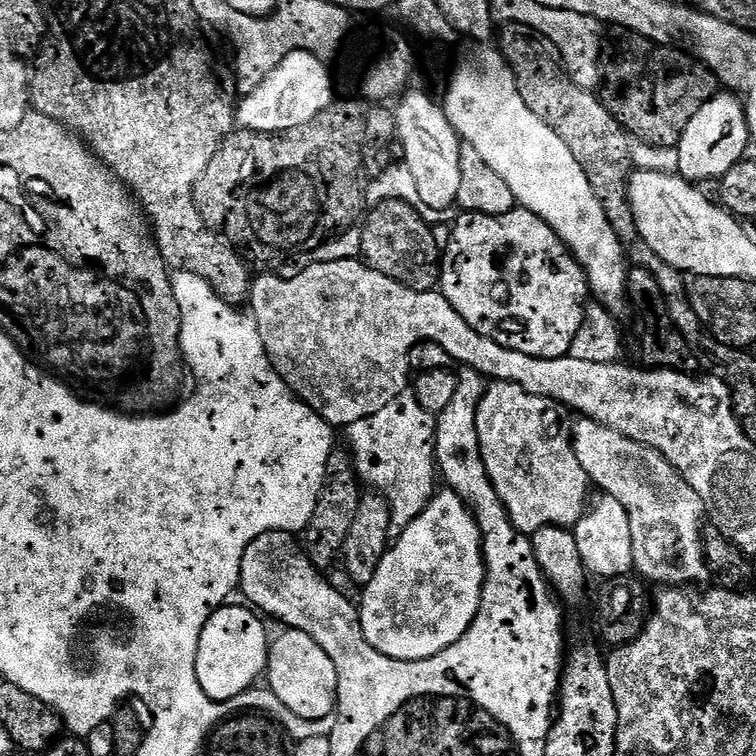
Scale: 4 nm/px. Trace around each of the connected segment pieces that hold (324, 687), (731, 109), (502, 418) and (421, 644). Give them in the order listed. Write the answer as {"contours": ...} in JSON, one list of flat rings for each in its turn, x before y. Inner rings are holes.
{"contours":[[[291,630,281,633,277,640,275,637,271,641,268,649,267,687,294,714,304,719,322,719,333,715,336,710,338,674,334,670,334,662,330,662,330,654,326,654,326,650,322,650,322,646,318,646,310,634]],[[724,94,719,98,709,99,704,107,688,124,688,131,682,134,678,150,678,173,689,182,703,182,705,180,719,180,738,161,745,159,750,143,747,131,744,131,743,103,735,95],[733,128,736,132,728,132],[740,131,740,132,738,132]],[[501,380,491,381,484,389,484,397,478,405,478,442,486,474,498,490,502,506,506,506,508,517,517,530,531,534,542,530,542,526,556,524,559,528,572,528,583,518,590,504,590,481,578,454,572,445,572,428,564,421,565,409,557,400,547,400,538,394,522,390]],[[450,490,443,491,437,491,433,495,432,501,426,506,426,510,422,510,422,514,418,514,418,518,414,522,410,522,410,526,399,529,397,536,400,537,397,540,395,537,391,541,388,551,380,559,380,565,374,574,374,578,370,578,370,582,363,585,364,597,358,600,360,625,366,642,370,642,370,646,374,646,374,650,378,650,395,660,425,660,442,650,446,650,451,644,458,642,458,638,462,638,462,634,466,634,466,630,472,625,480,609,480,599,484,589,484,538,480,535,480,528,476,525,471,510,468,509,467,504,462,502,462,498,458,498,458,494,454,494]]]}

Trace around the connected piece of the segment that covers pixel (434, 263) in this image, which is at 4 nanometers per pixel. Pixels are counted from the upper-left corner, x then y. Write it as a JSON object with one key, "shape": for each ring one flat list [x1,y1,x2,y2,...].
{"shape":[[389,198,363,217,361,227,361,252,363,263,394,278,402,286,415,292,431,292,440,283,442,248,436,245,433,225,420,216,417,207,404,200]]}

